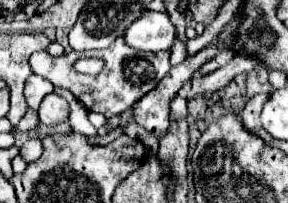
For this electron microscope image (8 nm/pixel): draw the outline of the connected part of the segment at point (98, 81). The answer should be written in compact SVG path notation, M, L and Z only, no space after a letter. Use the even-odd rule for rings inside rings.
M117 37L107 49L87 51L87 53L71 51L71 53L61 55L61 57L51 57L47 51L39 51L39 53L31 55L31 65L33 65L33 71L37 75L41 75L43 79L51 81L55 87L63 87L63 89L71 91L87 107L87 111L101 113L105 117L113 117L117 113L133 109L135 101L139 101L143 95L147 95L151 89L155 89L159 79L163 79L167 75L167 71L171 69L169 51L161 51L161 53L135 51L123 41L123 37ZM93 55L105 61L105 67L103 67L103 71L97 77L79 75L79 73L71 71L71 65L77 59L93 57Z

